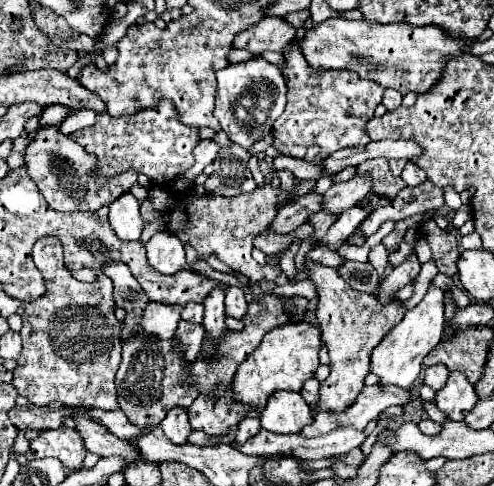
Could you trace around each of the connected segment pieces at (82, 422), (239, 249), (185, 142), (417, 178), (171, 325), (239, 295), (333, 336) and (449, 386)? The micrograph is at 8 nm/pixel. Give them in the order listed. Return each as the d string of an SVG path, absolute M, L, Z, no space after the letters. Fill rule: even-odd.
M76 415L76 429L84 439L84 445L88 451L100 455L100 457L110 457L110 455L120 455L126 461L136 461L138 455L134 447L128 441L122 441L108 433L104 425L98 425L96 421L90 421L86 415Z
M272 185L256 187L254 191L242 193L236 197L210 197L210 195L196 197L194 191L184 191L184 193L174 193L174 195L176 195L176 205L170 209L168 231L174 233L184 245L190 243L198 251L200 259L208 259L210 255L216 255L232 271L242 273L250 281L276 281L278 279L278 275L282 273L280 267L258 265L250 255L254 237L258 237L258 233L266 229L276 217L278 191Z
M162 99L156 107L144 109L134 117L110 117L106 111L98 113L96 123L92 127L80 129L70 135L76 143L80 143L88 153L98 157L96 175L100 177L116 177L128 169L144 173L152 177L152 181L160 187L168 185L172 177L184 175L194 165L194 147L202 141L198 127L186 127L178 121L178 113L172 101Z
M408 161L406 167L404 167L404 171L402 171L402 179L404 179L406 185L414 187L414 185L420 185L422 181L426 181L426 173L416 163Z
M150 301L142 317L142 329L158 335L160 339L172 339L180 321L182 305L162 305Z
M230 287L226 293L226 315L234 319L242 319L248 311L248 303L244 299L244 291L240 287Z
M306 263L306 273L318 287L318 309L316 317L322 329L322 341L330 355L330 375L320 383L320 399L312 405L312 415L316 411L342 413L346 411L364 387L364 379L370 373L370 355L374 345L378 345L384 335L402 321L406 307L402 301L394 299L390 303L378 303L374 295L354 291L336 269L322 267L318 263Z
M450 373L442 391L436 393L436 405L452 421L464 421L464 413L472 411L478 401L478 395L464 373Z

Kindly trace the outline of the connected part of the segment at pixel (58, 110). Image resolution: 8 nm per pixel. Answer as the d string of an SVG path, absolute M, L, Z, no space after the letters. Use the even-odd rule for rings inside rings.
M52 105L52 107L46 107L46 111L40 115L40 127L46 127L46 125L56 125L64 119L64 115L68 113L68 109L64 105Z

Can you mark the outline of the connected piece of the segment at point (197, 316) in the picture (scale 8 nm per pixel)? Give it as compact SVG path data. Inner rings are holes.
M184 305L182 319L190 323L202 323L204 317L204 305Z

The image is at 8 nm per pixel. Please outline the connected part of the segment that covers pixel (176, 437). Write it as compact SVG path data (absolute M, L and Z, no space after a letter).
M174 407L174 409L170 409L170 413L162 419L160 429L164 431L164 435L166 435L170 441L174 441L174 443L178 443L178 445L186 443L188 435L192 433L190 423L188 423L186 409L184 409L184 407Z

